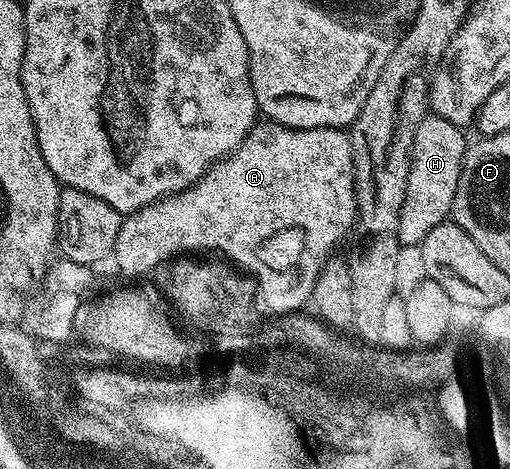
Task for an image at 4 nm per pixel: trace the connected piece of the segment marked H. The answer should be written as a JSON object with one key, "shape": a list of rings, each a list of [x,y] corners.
{"shape":[[[434,113],[424,115],[421,125],[417,125],[417,133],[413,137],[413,149],[411,150],[409,185],[405,185],[405,201],[401,205],[401,217],[399,218],[399,241],[404,248],[418,248],[419,244],[425,241],[425,237],[429,237],[432,229],[437,229],[437,225],[448,222],[453,197],[457,193],[457,177],[461,177],[463,155],[469,146],[469,139],[466,139],[463,134],[460,127],[453,125],[451,121],[445,121],[445,117]]]}

